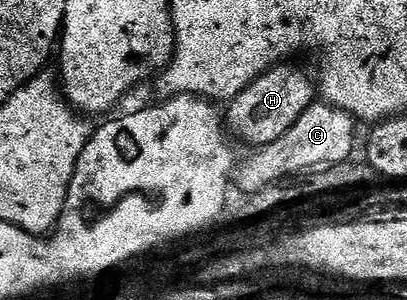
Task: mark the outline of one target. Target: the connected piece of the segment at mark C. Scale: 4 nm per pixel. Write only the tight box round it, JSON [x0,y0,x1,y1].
[234,101,357,196]

